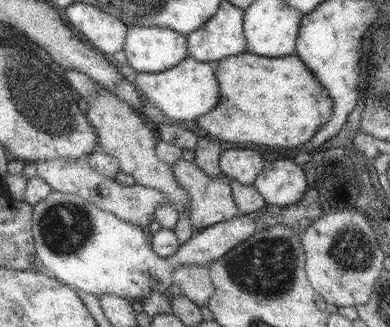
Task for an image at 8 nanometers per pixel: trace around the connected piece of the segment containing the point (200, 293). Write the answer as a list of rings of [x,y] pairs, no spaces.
[[[179,264],[173,267],[173,284],[181,289],[182,295],[199,307],[208,305],[214,294],[210,266],[201,264]]]

